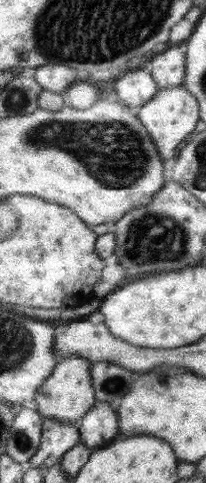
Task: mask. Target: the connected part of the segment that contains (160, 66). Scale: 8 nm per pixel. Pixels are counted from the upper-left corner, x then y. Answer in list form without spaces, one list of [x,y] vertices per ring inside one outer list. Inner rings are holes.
[[[170,44],[167,51],[153,56],[146,67],[159,90],[181,86],[186,73],[186,54],[179,48],[179,44]]]

